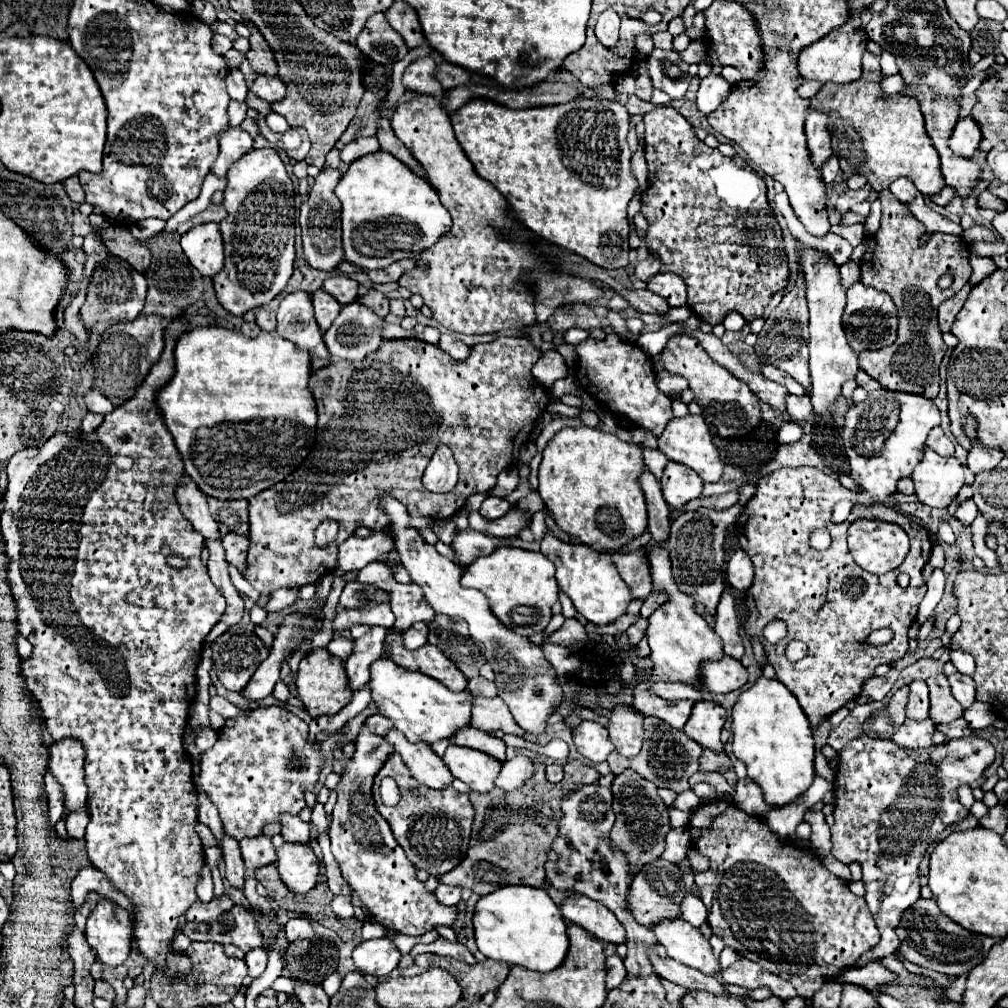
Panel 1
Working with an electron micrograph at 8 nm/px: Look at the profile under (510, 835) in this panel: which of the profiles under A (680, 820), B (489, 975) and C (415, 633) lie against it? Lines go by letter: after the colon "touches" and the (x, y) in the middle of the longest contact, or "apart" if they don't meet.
A: apart
B: apart
C: apart

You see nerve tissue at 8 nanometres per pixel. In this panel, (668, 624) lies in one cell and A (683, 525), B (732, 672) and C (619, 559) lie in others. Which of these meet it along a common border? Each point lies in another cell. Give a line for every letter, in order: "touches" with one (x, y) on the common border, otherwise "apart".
A: touches (674, 575)
B: touches (699, 667)
C: touches (648, 570)

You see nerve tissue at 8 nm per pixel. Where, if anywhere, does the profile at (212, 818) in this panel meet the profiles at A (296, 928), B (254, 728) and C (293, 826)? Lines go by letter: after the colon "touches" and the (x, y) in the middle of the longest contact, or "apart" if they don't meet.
A: apart
B: touches (217, 811)
C: apart

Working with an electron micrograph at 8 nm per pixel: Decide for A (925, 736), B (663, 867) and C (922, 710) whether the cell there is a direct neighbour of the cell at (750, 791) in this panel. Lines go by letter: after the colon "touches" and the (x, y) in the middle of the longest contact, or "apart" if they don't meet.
A: apart
B: apart
C: apart

